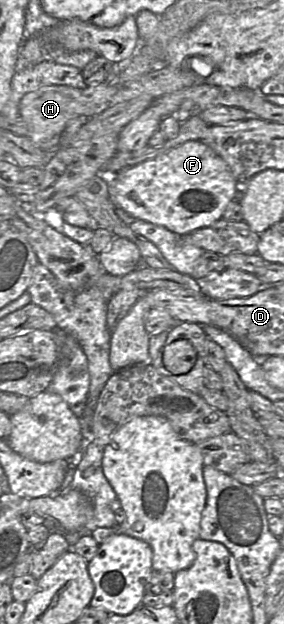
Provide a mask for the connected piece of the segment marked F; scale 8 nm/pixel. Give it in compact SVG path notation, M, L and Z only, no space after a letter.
M191 140L117 172L110 177L108 192L114 205L135 219L185 235L224 219L226 206L236 198L237 182L212 148Z

